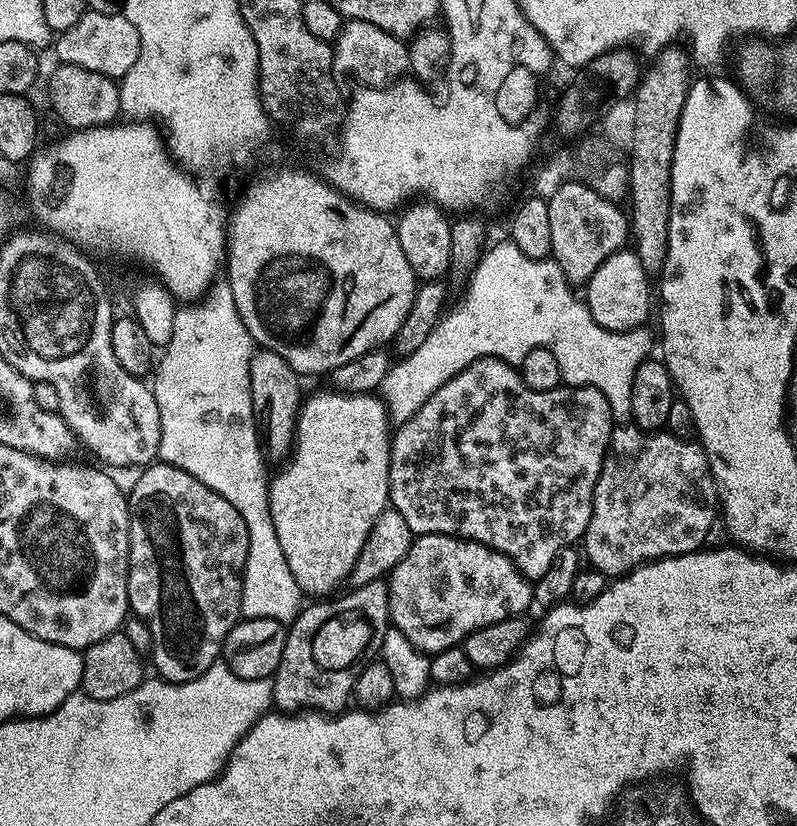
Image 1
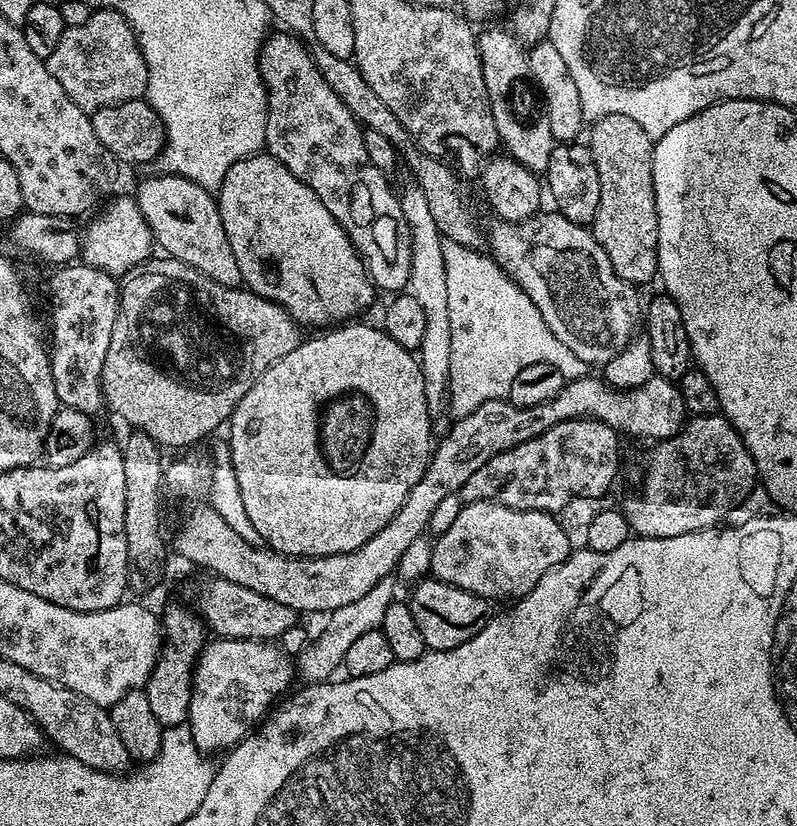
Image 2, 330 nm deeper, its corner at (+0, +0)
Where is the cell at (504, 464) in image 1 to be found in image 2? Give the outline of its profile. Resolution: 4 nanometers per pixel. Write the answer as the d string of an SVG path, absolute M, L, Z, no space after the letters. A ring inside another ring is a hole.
M600 420L558 422L530 442L522 442L470 474L458 493L464 504L492 500L514 510L558 514L576 498L604 498L620 472L621 437Z

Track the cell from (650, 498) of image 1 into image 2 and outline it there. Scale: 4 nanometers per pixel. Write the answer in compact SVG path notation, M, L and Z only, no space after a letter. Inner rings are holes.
M722 414L715 416L692 416L685 423L677 436L671 436L668 440L659 441L655 445L656 448L648 456L648 465L644 468L644 481L640 484L640 492L636 492L633 496L628 496L622 503L622 511L626 522L632 527L633 533L637 537L649 540L650 538L674 538L682 534L690 534L691 532L706 532L715 529L717 526L723 525L727 521L728 515L736 506L738 506L750 494L752 488L758 484L756 467L754 466L754 458L750 454L750 450L744 445L744 439L738 434L738 430L734 430L734 426Z

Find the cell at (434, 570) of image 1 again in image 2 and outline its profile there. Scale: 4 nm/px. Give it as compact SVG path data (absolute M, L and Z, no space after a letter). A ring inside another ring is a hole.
M483 500L464 504L446 534L432 545L431 575L486 601L515 602L530 594L550 570L572 555L559 519L551 512L514 510Z

